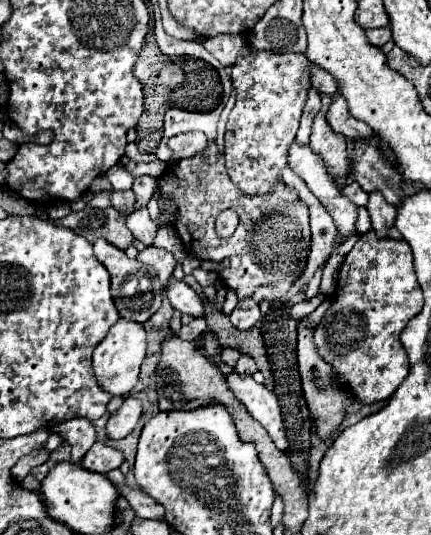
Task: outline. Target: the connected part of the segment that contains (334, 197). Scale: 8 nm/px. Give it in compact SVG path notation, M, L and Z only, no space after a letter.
M297 140L291 144L291 148L289 148L289 166L291 166L291 170L297 174L297 176L301 176L303 180L305 180L305 184L309 186L309 190L319 198L319 202L325 206L325 210L331 214L331 218L333 218L333 222L335 222L335 226L337 226L337 232L339 232L339 236L343 238L343 240L347 240L347 238L351 238L351 236L355 236L357 234L357 204L353 204L349 198L345 198L343 194L341 194L341 190L337 188L337 184L331 180L331 176L329 176L329 172L327 172L327 168L325 168L325 162L321 160L321 156L317 154L317 152L313 152L311 148L309 148L309 144L299 144Z

